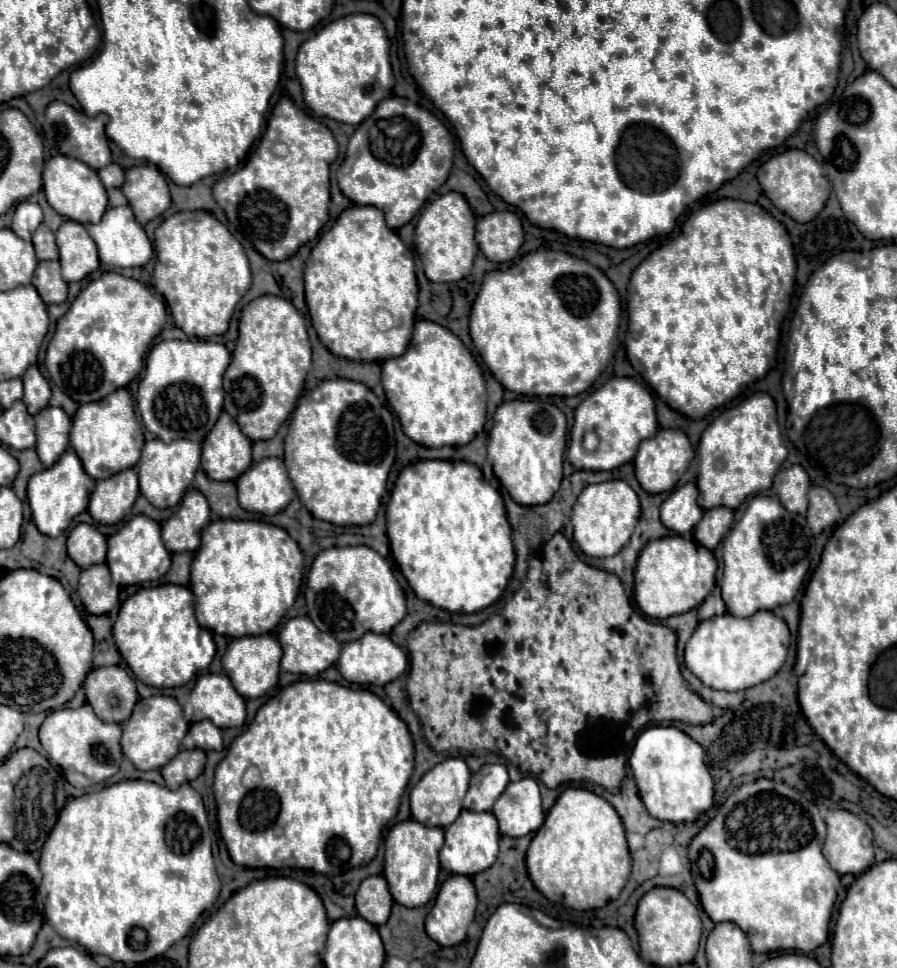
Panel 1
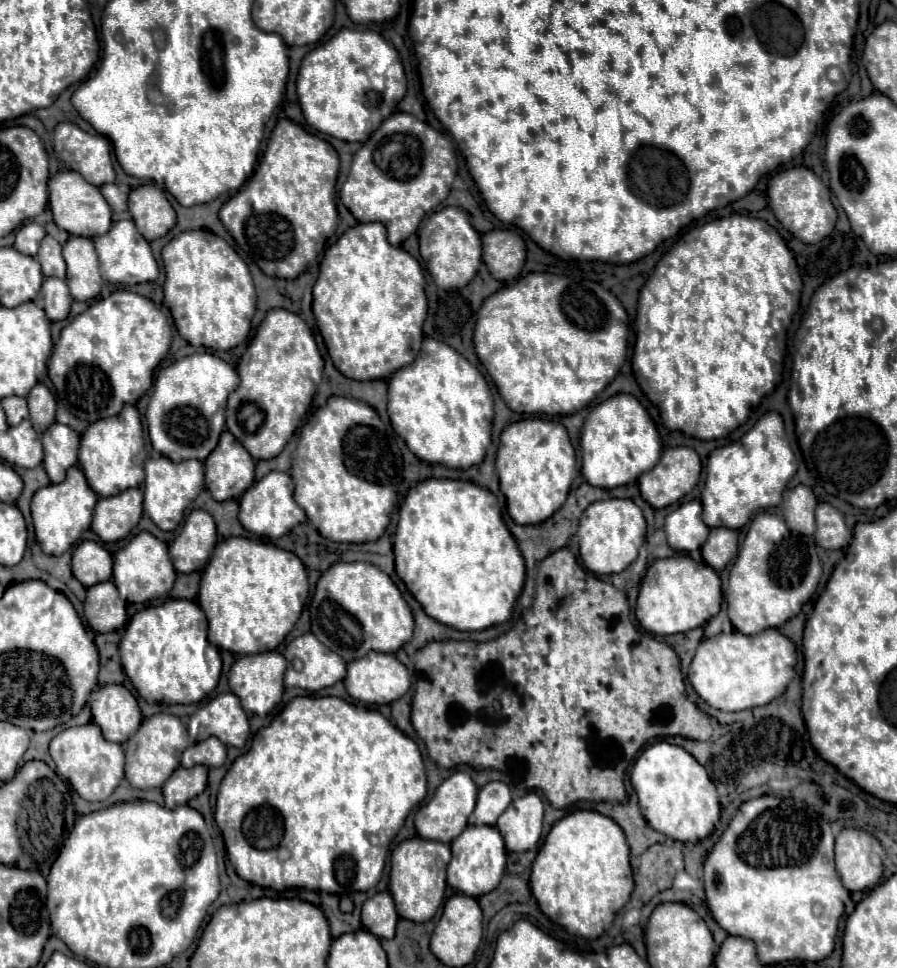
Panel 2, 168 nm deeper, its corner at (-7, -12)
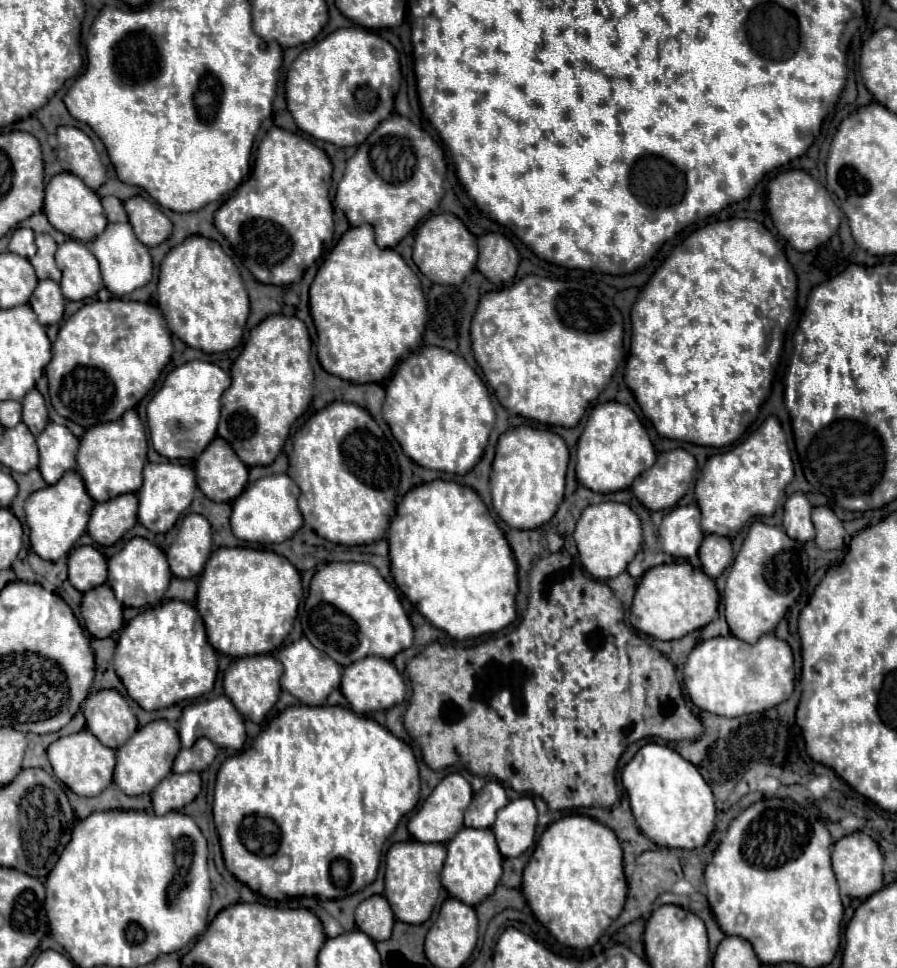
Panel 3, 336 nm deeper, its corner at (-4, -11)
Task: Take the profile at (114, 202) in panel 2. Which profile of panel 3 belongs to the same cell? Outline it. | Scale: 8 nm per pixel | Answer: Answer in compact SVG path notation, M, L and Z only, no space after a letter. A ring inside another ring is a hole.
M106 196L102 198L102 206L104 206L104 212L106 212L106 218L108 222L126 222L126 212L124 212L124 206L118 198L114 196Z

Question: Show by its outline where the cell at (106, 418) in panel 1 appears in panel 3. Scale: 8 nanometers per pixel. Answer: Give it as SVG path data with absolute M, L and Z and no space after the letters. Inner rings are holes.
M136 410L124 412L120 420L110 424L98 424L88 428L86 434L80 438L78 450L78 472L86 484L86 492L94 502L112 500L122 492L138 492L142 486L142 468L146 464L146 430L140 422Z

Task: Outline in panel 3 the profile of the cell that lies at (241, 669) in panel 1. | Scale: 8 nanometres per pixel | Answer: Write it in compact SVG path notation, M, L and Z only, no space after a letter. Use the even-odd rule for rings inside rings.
M270 654L240 658L224 672L226 696L230 696L232 704L238 708L238 712L242 712L244 718L260 724L280 696L280 684L278 684L280 674L282 674L282 664L278 664L278 660Z

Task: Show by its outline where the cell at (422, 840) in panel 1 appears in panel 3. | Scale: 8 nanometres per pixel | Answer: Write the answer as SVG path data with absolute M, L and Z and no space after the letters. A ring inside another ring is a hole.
M416 840L398 842L390 846L386 854L386 900L392 906L392 912L398 920L406 924L424 924L434 904L440 896L440 872L446 860L446 846L444 844L424 844Z

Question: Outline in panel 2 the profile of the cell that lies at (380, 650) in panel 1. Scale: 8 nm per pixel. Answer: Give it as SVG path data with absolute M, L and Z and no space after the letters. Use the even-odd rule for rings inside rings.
M367 653L365 657L351 661L347 667L347 677L345 677L345 689L347 693L363 703L391 703L399 697L403 697L411 687L411 677L407 667L397 661L395 655L391 653Z

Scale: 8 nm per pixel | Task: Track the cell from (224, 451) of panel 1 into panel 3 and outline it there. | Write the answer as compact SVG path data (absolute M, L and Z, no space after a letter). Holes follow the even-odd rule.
M216 436L196 458L194 470L198 488L214 502L236 500L248 482L246 464L238 460L236 452L220 436Z

